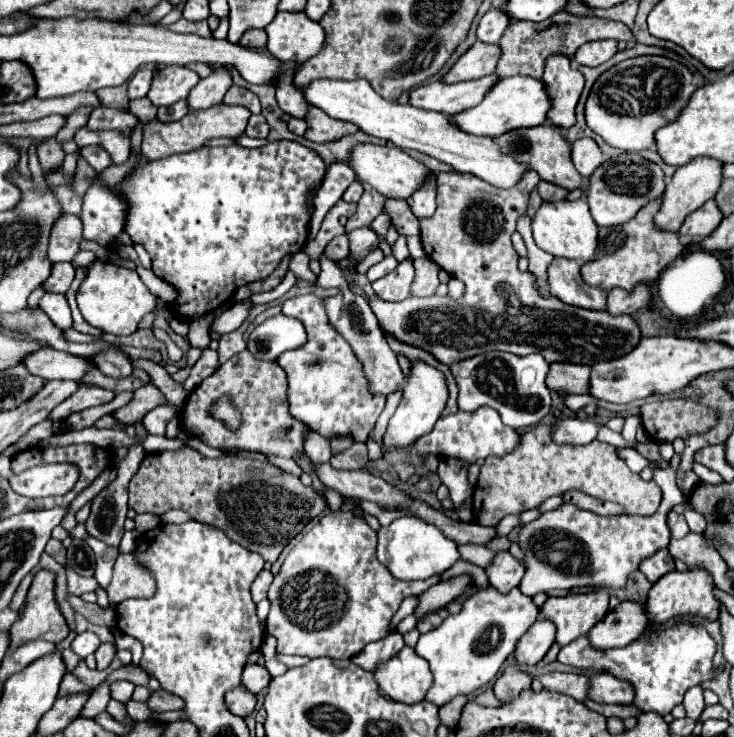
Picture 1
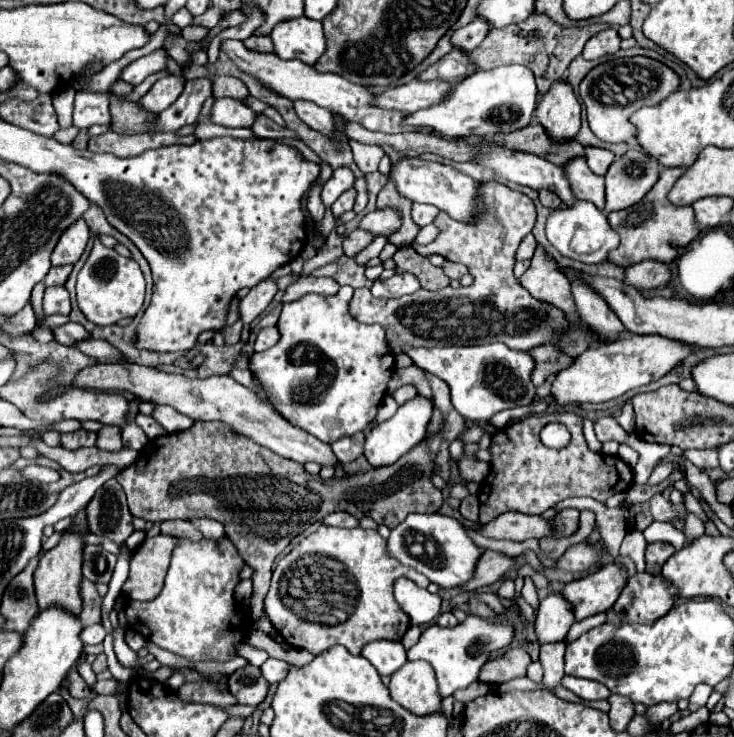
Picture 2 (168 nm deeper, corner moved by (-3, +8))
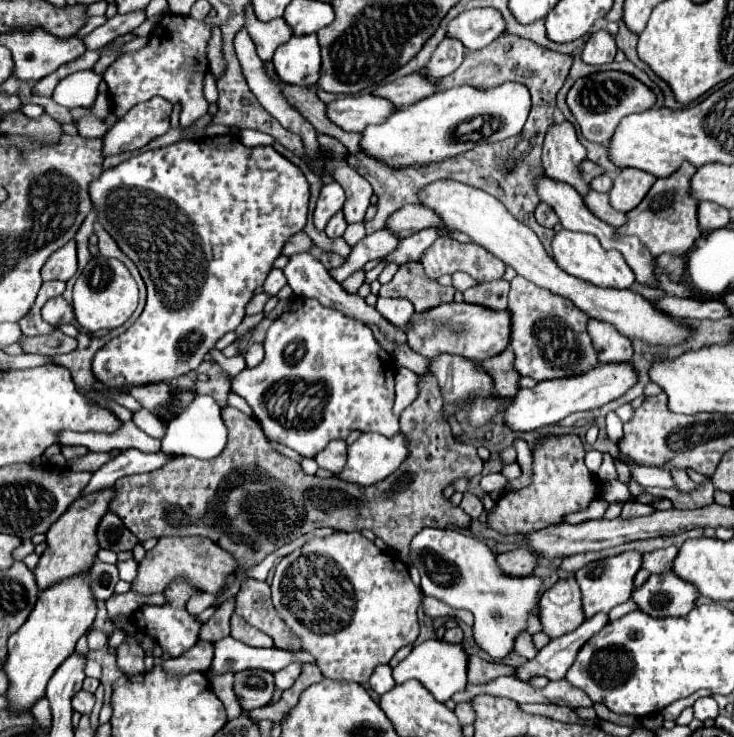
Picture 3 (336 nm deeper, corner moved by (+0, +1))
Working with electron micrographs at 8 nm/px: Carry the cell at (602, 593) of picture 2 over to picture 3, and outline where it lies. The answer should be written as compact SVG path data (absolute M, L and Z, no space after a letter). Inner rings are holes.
M624 551L620 555L600 559L594 563L588 563L580 571L576 571L576 579L582 589L582 603L584 603L584 613L586 617L596 615L598 611L610 611L612 607L628 601L634 591L634 575L642 567L642 553L638 551Z

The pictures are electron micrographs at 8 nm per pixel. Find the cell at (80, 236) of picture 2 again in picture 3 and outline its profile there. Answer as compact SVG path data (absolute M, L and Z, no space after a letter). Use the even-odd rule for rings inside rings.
M68 241L60 251L54 251L42 267L42 279L68 281L76 273L76 241Z

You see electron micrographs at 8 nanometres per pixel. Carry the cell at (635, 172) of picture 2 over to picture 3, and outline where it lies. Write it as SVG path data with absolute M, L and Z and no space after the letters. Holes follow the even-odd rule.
M622 169L610 191L610 205L622 213L632 211L644 199L654 181L656 177L646 171Z

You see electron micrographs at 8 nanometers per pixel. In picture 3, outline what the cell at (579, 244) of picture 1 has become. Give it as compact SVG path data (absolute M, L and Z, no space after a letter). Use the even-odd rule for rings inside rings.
M560 231L556 233L552 241L554 259L556 263L570 273L572 277L578 277L582 281L588 281L596 287L612 287L612 289L630 289L630 285L636 281L632 269L626 265L622 255L618 251L604 251L602 245L594 235L588 233L574 233L574 231Z

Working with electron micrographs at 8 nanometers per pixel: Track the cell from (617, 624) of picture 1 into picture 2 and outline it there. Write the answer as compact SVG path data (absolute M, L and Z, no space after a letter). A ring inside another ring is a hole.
M639 572L627 580L621 596L607 614L607 622L613 624L653 624L665 616L675 604L675 588L663 578Z

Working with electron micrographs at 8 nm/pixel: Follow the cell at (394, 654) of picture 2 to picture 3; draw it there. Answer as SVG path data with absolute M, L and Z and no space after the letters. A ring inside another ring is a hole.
M380 665L376 667L374 675L370 677L370 687L378 693L384 695L386 691L390 691L394 687L394 679L392 679L392 669L388 665Z

